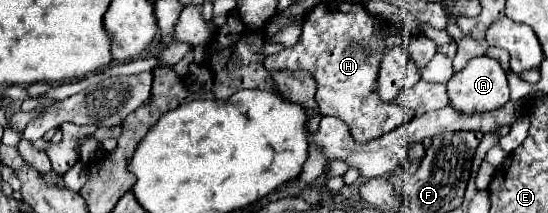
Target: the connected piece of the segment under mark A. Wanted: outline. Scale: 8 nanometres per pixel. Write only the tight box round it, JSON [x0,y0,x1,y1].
[447,56,509,114]

